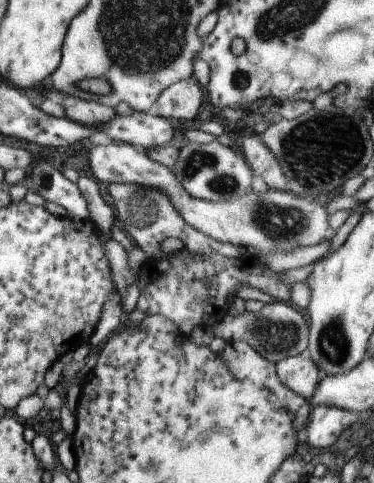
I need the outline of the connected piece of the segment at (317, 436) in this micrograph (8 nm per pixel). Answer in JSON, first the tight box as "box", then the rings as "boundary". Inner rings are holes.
{"box":[306,405,351,449],"boundary":[[[316,405],[312,410],[308,428],[306,428],[306,440],[310,440],[312,446],[326,449],[336,443],[344,430],[351,426],[344,424],[344,416],[348,410],[334,405]]]}

